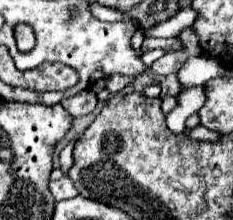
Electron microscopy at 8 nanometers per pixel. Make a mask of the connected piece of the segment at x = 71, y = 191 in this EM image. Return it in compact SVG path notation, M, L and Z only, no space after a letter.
M63 175L59 181L51 181L49 189L51 189L55 201L63 201L63 199L71 199L71 197L79 195L79 191L75 189L73 181L67 175Z

